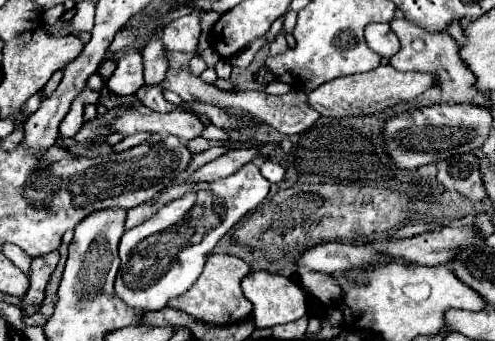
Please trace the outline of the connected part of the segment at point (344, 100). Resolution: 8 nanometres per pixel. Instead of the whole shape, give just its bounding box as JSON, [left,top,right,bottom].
[309,65,435,117]

